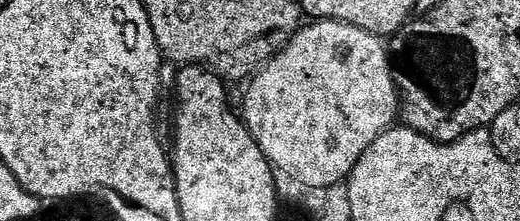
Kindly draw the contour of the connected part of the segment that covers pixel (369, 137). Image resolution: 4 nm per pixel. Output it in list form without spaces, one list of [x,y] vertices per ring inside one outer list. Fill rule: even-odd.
[[[318,19],[316,22],[309,23],[294,32],[292,40],[248,81],[248,84],[250,83],[249,93],[245,96],[243,123],[278,173],[285,176],[289,174],[298,176],[301,180],[308,181],[308,184],[328,184],[330,181],[337,180],[337,177],[342,176],[342,173],[346,173],[349,165],[353,164],[354,157],[366,152],[377,141],[378,136],[396,121],[393,119],[398,119],[399,93],[397,81],[393,78],[390,53],[387,51],[386,45],[385,48],[381,45],[384,44],[382,37],[376,36],[373,32],[363,30],[359,26],[345,24],[342,20]]]

